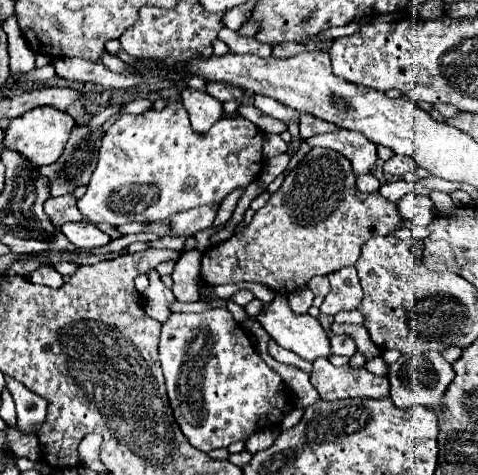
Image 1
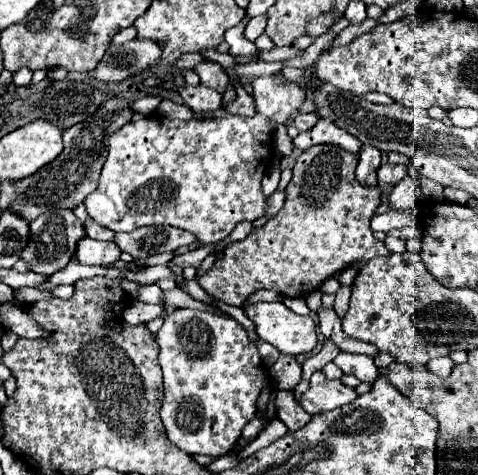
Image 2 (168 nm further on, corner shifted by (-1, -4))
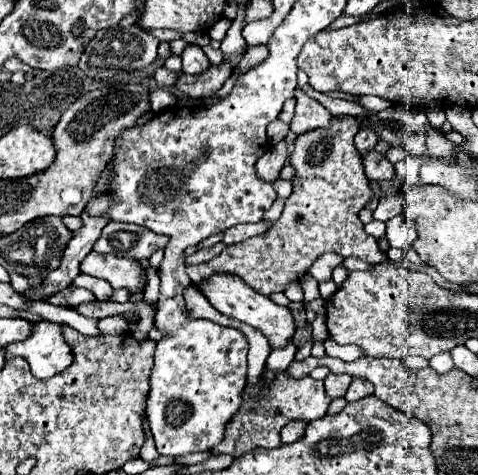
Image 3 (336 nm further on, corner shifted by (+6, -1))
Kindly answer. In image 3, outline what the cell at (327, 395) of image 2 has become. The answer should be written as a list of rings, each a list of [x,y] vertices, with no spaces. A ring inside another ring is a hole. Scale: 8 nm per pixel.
[[[285,372],[277,374],[271,384],[271,390],[265,394],[265,398],[257,400],[263,384],[265,384],[263,380],[253,388],[247,384],[245,404],[241,404],[241,412],[237,412],[237,416],[233,416],[233,420],[229,422],[225,440],[221,444],[217,444],[217,448],[213,448],[213,454],[231,454],[233,458],[237,458],[257,446],[277,448],[279,432],[289,420],[305,420],[305,422],[315,420],[319,416],[325,416],[327,408],[331,404],[331,398],[327,396],[323,382],[313,380],[311,376],[295,380],[295,378],[289,378]]]

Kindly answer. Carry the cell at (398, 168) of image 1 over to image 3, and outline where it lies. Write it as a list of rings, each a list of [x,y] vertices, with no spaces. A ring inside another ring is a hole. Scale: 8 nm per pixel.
[[[371,150],[363,156],[363,166],[365,166],[365,174],[369,180],[381,182],[381,180],[391,180],[395,176],[395,166],[379,152]]]

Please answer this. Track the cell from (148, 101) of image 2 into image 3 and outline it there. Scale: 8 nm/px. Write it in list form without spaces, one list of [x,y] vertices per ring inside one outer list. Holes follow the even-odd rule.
[[[159,88],[159,90],[151,92],[149,100],[151,100],[151,110],[155,114],[159,114],[159,112],[163,112],[163,110],[167,110],[167,108],[171,108],[171,106],[177,104],[175,96],[169,90],[165,90],[165,88]]]

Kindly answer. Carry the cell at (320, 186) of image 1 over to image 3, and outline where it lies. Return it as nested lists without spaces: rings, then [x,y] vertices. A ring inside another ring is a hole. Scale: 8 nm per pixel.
[[[335,116],[329,128],[297,136],[295,150],[289,158],[295,168],[291,180],[293,194],[285,200],[281,218],[265,234],[227,246],[209,262],[187,266],[193,284],[213,274],[235,274],[255,292],[269,296],[273,292],[283,292],[289,282],[301,280],[325,252],[335,252],[343,258],[355,256],[369,264],[383,262],[387,258],[385,252],[373,236],[365,234],[363,222],[359,220],[359,210],[373,198],[373,192],[363,172],[361,154],[353,146],[353,136],[357,132],[359,126],[353,116]]]

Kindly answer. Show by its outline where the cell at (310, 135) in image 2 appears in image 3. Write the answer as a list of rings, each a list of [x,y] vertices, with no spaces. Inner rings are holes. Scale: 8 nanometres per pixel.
[[[297,90],[297,108],[295,118],[291,120],[291,132],[301,136],[309,130],[317,128],[329,128],[333,116],[313,98],[305,96],[301,90]]]

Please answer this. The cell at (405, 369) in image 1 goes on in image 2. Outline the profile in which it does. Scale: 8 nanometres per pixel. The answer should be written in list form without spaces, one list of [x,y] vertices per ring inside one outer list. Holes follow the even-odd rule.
[[[438,357],[438,359],[428,361],[426,367],[428,367],[434,375],[438,375],[438,377],[448,377],[450,371],[452,371],[452,367],[454,367],[454,363],[452,363],[450,357]]]

